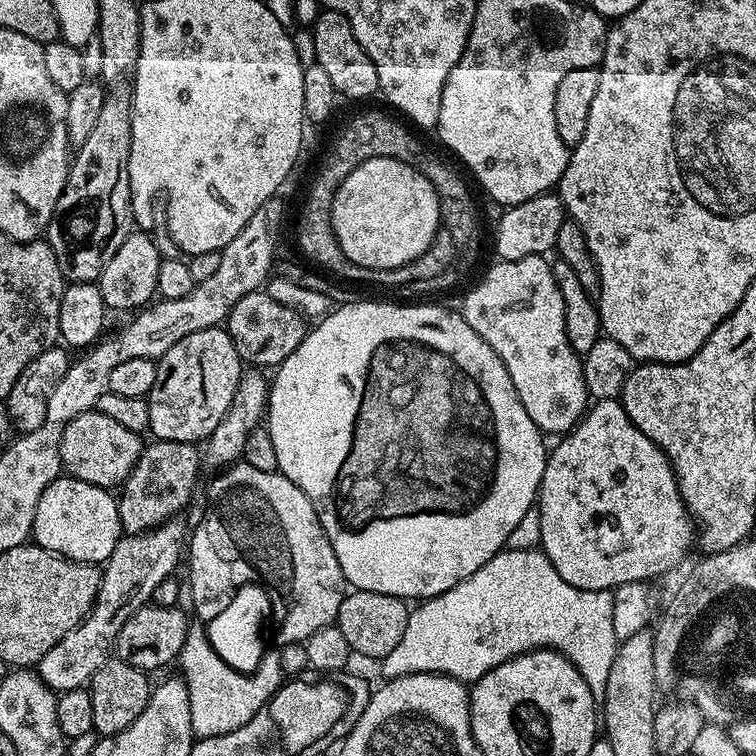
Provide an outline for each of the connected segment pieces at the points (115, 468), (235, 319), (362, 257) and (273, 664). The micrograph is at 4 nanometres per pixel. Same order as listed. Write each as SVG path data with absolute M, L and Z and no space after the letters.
M95 410L83 412L64 427L60 463L67 475L112 490L123 485L130 470L134 470L142 451L140 440L141 433L126 430L126 426L114 422L114 418L106 418L106 414Z
M257 290L246 294L246 298L238 298L234 310L230 310L228 315L226 330L234 342L234 350L245 365L255 366L260 370L272 370L303 342L306 335L304 324L305 317L296 309L274 302L267 291Z
M375 156L362 162L338 186L332 203L332 224L350 262L377 270L400 268L433 247L442 228L440 200L432 183L412 165L398 158Z
M200 622L189 623L186 642L178 657L179 664L184 675L182 688L186 693L192 730L200 738L230 734L246 726L246 722L250 722L250 718L254 718L254 714L258 714L258 710L272 699L285 679L280 656L272 650L265 651L253 672L235 672L215 653L205 625Z

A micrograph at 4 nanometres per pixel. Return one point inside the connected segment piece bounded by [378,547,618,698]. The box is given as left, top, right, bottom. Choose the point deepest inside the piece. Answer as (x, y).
(517, 602)

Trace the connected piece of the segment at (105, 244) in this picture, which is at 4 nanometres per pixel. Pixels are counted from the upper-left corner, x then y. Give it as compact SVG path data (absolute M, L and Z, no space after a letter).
M124 86L113 87L105 95L90 138L79 144L71 157L68 181L46 229L46 243L54 250L65 281L99 281L106 262L114 258L114 250L134 231L128 173L131 125L132 93Z

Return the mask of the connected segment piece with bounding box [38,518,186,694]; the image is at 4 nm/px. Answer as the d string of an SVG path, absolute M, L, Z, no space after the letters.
M173 518L156 528L152 528L149 532L121 535L120 541L114 546L114 554L110 554L110 558L103 565L100 573L100 585L96 591L96 601L93 602L91 610L88 611L88 616L81 624L74 626L74 630L70 630L70 634L66 634L62 638L62 642L58 642L50 650L46 650L46 654L40 660L38 675L45 686L57 694L69 692L75 688L84 688L91 681L98 666L102 666L110 659L116 647L118 630L122 630L124 623L138 609L145 607L151 601L154 590L158 587L158 582L162 582L162 578L173 575L179 564L181 567L182 557L186 552L186 528L184 532L182 521L183 519Z

